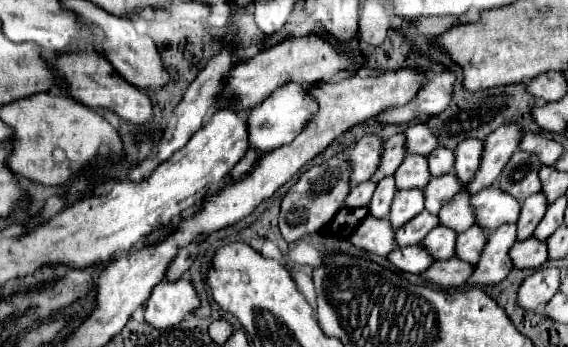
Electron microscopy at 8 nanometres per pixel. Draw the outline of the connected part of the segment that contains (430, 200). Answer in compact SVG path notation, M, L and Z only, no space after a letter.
M454 173L442 175L442 177L432 177L430 183L424 187L426 211L430 211L432 215L438 215L440 207L444 203L448 203L460 189L462 189L462 185L458 183Z

